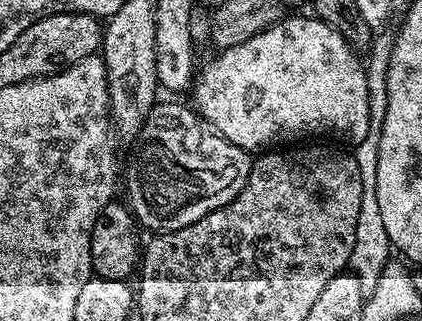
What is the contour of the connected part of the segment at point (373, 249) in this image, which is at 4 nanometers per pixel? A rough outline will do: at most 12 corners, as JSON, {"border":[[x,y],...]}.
{"border":[[379,30],[364,63],[369,125],[355,146],[360,217],[349,268],[366,298],[392,257],[376,170],[397,32]]}

